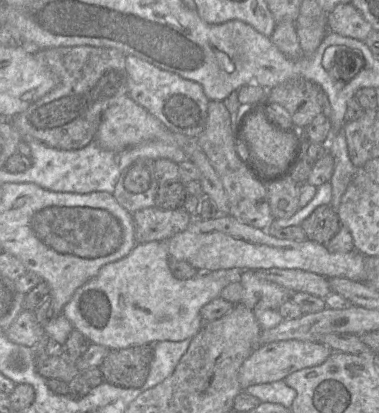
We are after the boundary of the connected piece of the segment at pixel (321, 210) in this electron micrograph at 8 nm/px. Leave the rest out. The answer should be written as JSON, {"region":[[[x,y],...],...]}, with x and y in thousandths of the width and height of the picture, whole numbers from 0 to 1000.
{"region":[[[844,496],[792,547],[813,581],[860,593],[894,562],[900,540],[871,496]]]}

